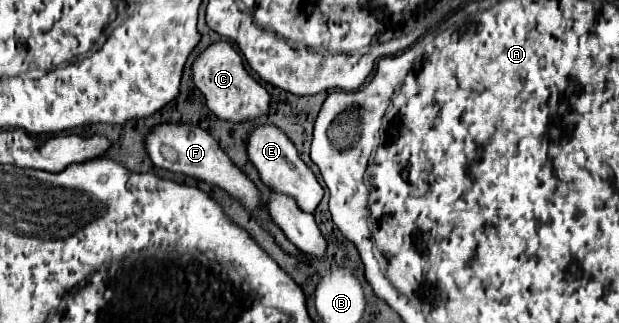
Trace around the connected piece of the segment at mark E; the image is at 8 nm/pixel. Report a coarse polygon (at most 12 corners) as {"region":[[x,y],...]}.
{"region":[[278,126],[246,138],[262,182],[306,212],[324,196],[312,170]]}

